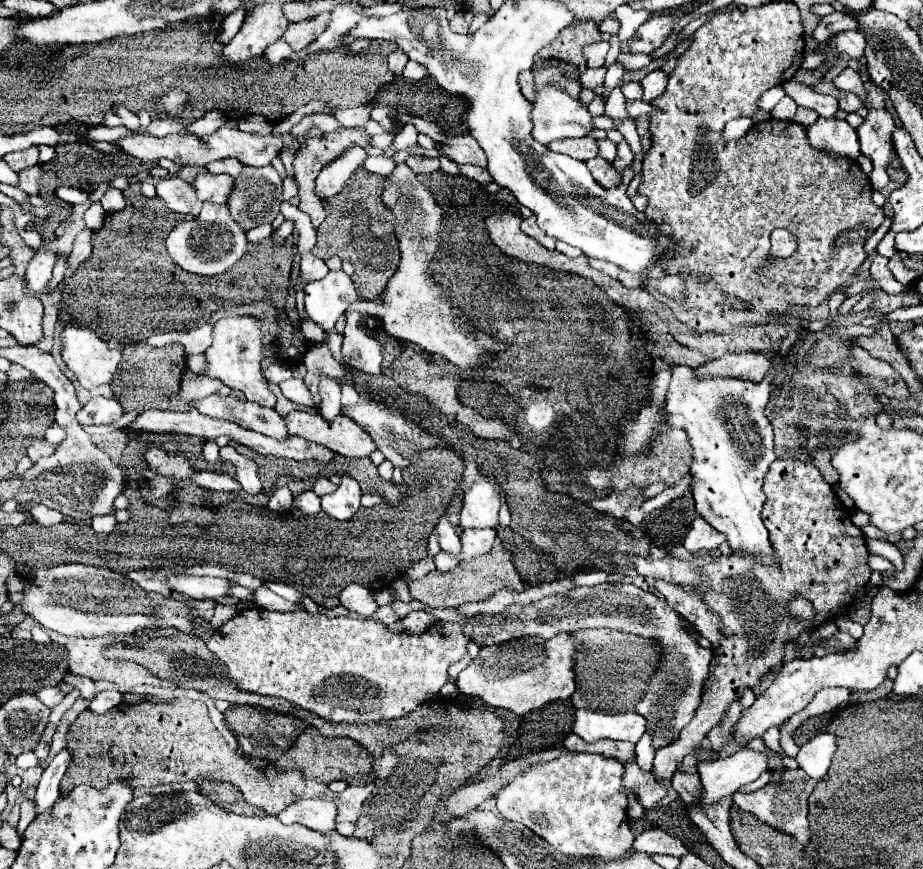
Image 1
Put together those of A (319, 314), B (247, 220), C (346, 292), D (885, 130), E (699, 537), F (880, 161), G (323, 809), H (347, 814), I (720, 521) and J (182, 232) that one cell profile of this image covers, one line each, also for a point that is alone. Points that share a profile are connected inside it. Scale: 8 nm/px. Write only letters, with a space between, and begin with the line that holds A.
A C
B
D F
E
G
H
I
J

